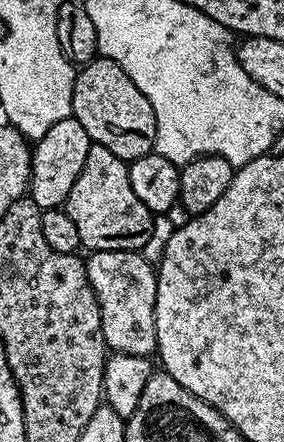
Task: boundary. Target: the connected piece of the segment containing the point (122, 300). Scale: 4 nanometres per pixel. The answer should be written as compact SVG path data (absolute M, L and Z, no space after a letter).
M106 250L87 257L88 281L96 295L102 318L102 338L113 353L151 357L156 352L156 274L157 269L140 252Z

